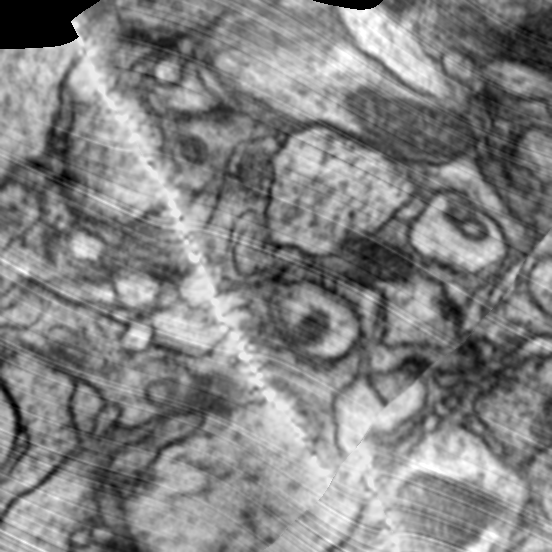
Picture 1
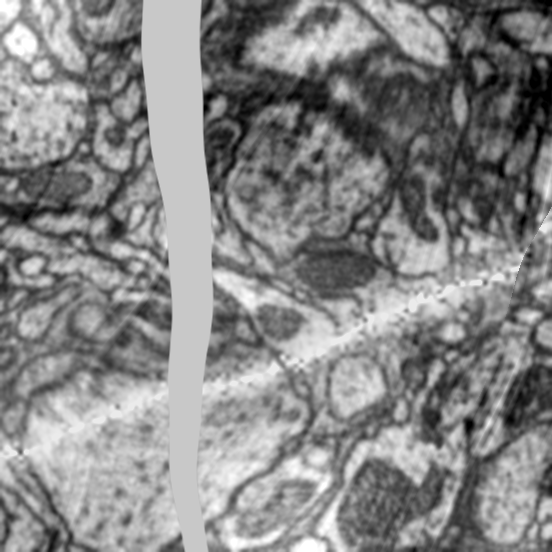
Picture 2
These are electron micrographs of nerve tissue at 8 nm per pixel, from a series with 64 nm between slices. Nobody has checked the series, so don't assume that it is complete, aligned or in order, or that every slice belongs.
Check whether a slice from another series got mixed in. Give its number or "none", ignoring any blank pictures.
none

